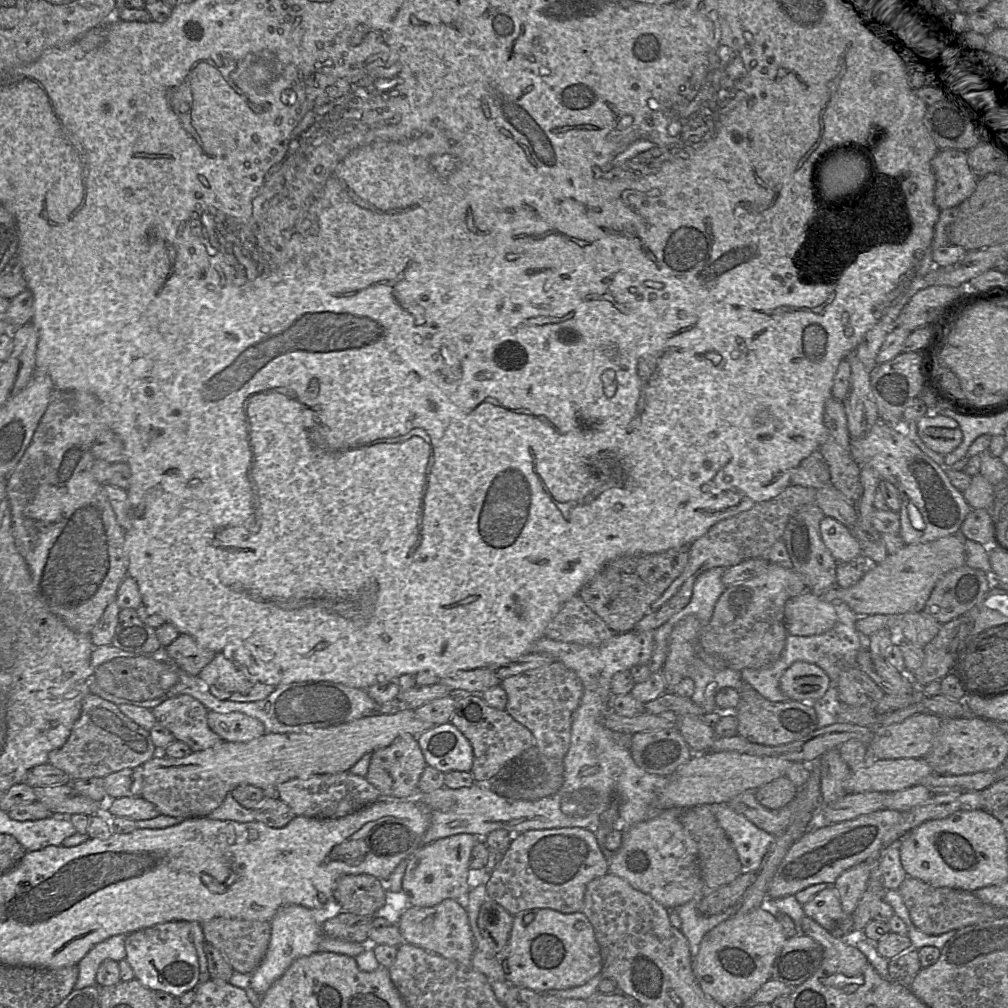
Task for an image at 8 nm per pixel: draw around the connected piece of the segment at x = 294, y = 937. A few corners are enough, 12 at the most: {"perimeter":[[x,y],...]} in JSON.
{"perimeter":[[280,907],[249,985],[263,996],[303,956],[355,958],[368,943],[327,937],[316,911]]}

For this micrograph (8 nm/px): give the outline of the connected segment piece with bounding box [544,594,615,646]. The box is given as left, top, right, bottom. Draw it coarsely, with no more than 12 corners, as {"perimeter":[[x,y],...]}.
{"perimeter":[[578,594],[544,637],[597,646],[614,634]]}

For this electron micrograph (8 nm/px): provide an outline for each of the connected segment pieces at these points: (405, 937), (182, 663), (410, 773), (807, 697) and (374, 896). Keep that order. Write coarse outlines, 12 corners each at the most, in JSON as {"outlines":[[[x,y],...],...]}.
{"outlines":[[[446,899],[410,907],[403,943],[470,964],[474,938],[465,909]],[[188,634],[164,648],[186,673],[196,676],[217,653]],[[417,737],[372,752],[381,798],[413,800],[426,765]],[[794,662],[782,675],[788,700],[814,703],[829,687],[826,672]],[[369,874],[344,875],[333,897],[346,913],[374,916],[385,884]]]}

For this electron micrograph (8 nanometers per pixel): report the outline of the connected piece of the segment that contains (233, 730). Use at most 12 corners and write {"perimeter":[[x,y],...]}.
{"perimeter":[[208,711],[210,729],[223,742],[263,736],[261,721],[239,712]]}

